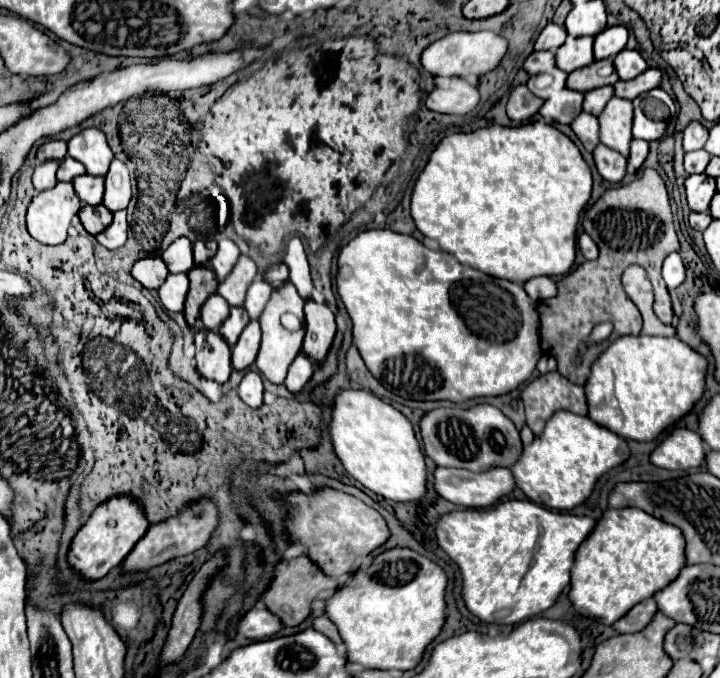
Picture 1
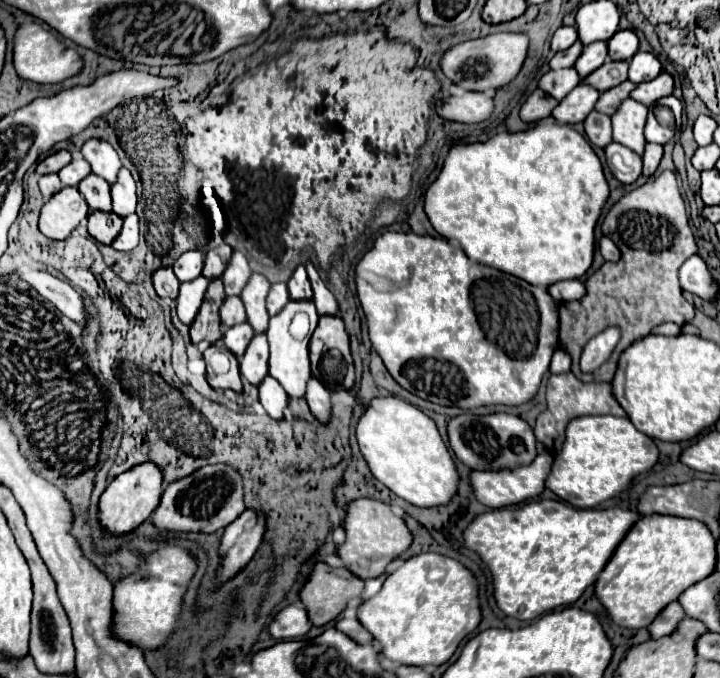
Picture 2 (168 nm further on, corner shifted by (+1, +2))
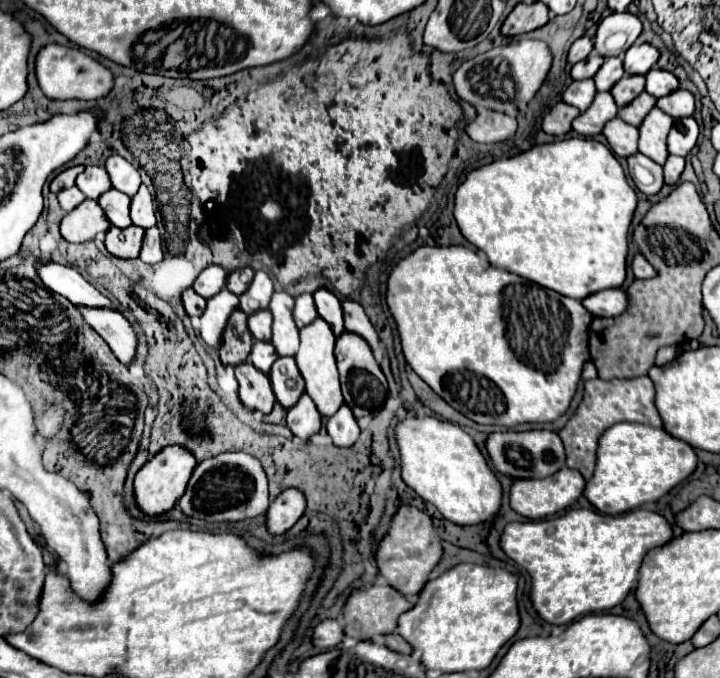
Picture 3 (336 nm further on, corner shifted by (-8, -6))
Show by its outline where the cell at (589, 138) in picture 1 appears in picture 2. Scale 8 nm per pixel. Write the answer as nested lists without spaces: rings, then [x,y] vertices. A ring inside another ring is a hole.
[[[591,112],[585,122],[585,134],[589,138],[591,144],[599,146],[599,148],[605,148],[609,142],[613,142],[611,138],[611,120],[607,114],[601,114],[601,112]]]

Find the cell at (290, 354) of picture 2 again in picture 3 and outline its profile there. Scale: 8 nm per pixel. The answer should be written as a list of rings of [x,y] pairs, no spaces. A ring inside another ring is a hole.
[[[322,318],[312,322],[312,326],[304,326],[300,330],[300,350],[296,354],[296,362],[306,382],[306,394],[310,394],[310,398],[314,400],[314,404],[318,406],[324,418],[330,418],[332,414],[336,414],[338,408],[344,404],[338,366],[334,358],[334,344],[336,344],[336,336]]]

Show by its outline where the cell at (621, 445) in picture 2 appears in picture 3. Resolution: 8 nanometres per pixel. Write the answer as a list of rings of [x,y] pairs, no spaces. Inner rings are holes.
[[[620,422],[608,428],[600,438],[594,478],[588,480],[584,496],[604,514],[624,514],[666,496],[674,486],[686,480],[696,466],[696,448],[674,438],[664,428]]]

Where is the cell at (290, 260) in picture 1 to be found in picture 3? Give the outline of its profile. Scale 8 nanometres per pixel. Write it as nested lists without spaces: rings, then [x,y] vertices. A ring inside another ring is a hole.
[[[352,300],[342,302],[342,306],[346,310],[346,330],[354,332],[354,334],[360,334],[372,348],[378,348],[380,346],[380,336],[378,336],[374,324],[370,322],[370,318],[366,316],[364,308],[358,302],[352,302]]]

